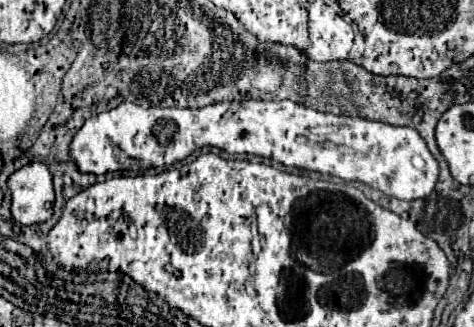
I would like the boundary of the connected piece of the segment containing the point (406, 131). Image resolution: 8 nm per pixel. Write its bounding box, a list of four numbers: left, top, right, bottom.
[69,100,439,200]

